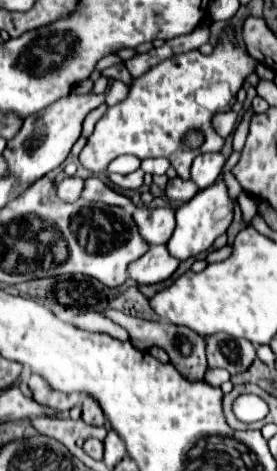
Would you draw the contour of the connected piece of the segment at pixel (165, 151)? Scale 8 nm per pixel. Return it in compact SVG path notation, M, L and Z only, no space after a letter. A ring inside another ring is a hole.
M230 27L224 29L210 55L190 51L162 61L130 85L130 93L122 103L108 107L78 157L82 167L102 175L108 163L120 155L136 155L138 159L166 157L178 177L190 179L194 157L222 149L224 139L212 129L212 117L228 111L236 103L236 91L242 87L248 73L254 73L254 67L256 59L236 45ZM188 131L200 131L204 143L196 149L188 147L184 143Z

